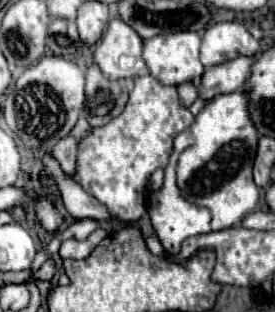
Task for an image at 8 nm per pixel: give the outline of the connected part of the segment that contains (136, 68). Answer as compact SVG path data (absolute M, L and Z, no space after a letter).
M115 17L107 27L107 37L103 35L103 39L97 43L95 63L109 79L137 77L147 73L141 51L143 39L137 35L137 31L131 25L125 25L121 17Z

